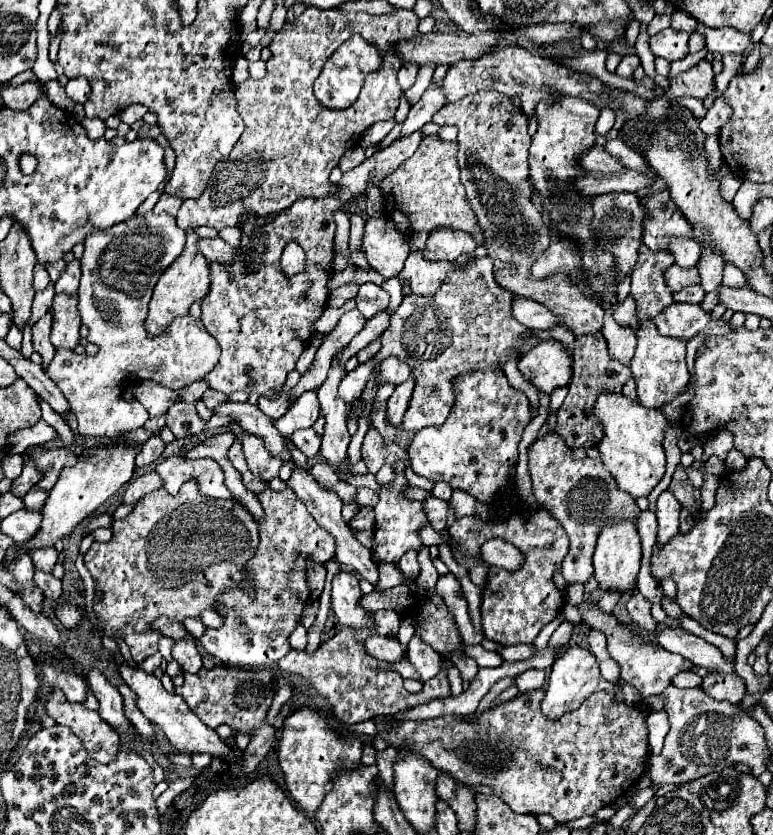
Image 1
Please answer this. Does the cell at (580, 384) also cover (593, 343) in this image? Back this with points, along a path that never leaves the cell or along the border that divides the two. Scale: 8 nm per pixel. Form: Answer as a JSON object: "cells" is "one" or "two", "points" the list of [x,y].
{"cells":"one","points":[[591,364]]}

